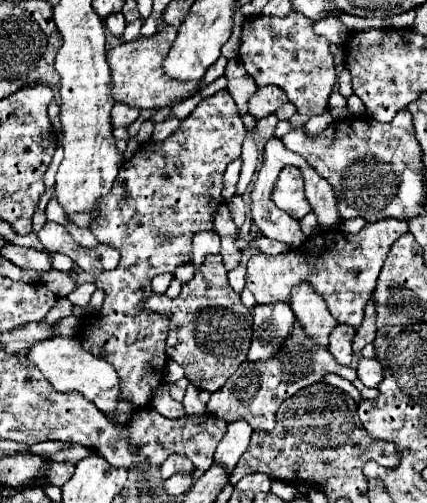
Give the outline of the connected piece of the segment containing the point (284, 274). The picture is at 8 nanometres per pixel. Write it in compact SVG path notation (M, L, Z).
M394 217L368 223L356 235L344 233L340 229L318 231L316 235L310 235L300 247L290 249L286 253L274 257L262 253L252 255L248 259L246 287L252 291L252 295L260 305L268 305L272 301L290 303L292 289L300 283L308 283L320 297L324 297L332 317L338 323L360 327L364 317L364 307L372 297L382 263L392 243L406 231L408 231L408 223Z

